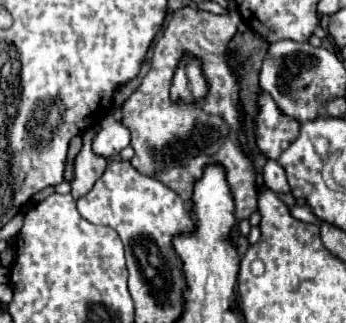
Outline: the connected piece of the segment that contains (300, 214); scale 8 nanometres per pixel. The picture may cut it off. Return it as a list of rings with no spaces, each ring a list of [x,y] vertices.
[[[308,205],[304,206],[293,206],[289,207],[291,215],[296,218],[297,220],[301,220],[305,223],[312,223],[312,224],[320,224],[318,218],[313,214],[311,208]]]

